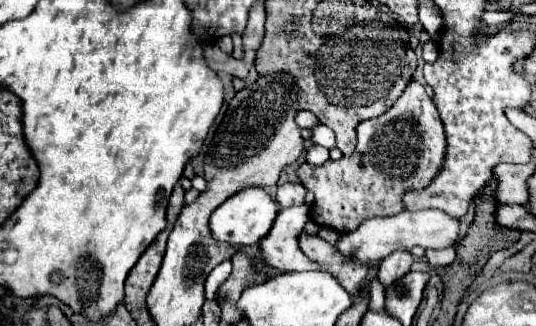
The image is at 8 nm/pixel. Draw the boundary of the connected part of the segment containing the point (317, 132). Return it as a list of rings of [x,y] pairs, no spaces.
[[[320,124],[320,126],[312,128],[312,142],[320,144],[320,146],[326,146],[326,148],[334,148],[336,146],[336,136],[328,126]]]

